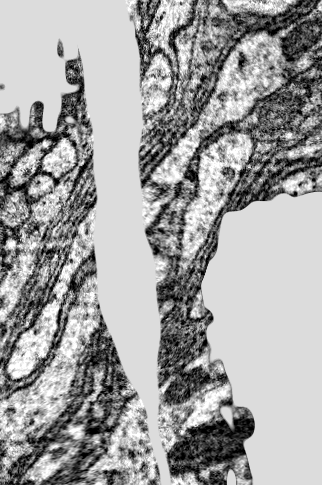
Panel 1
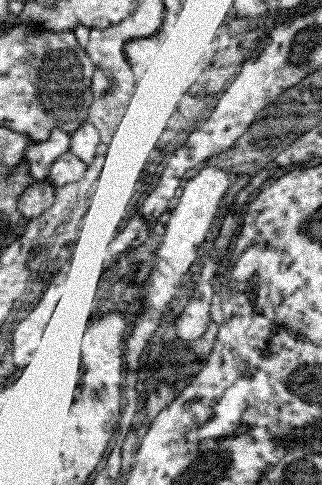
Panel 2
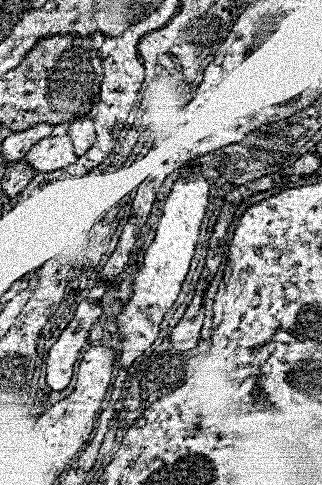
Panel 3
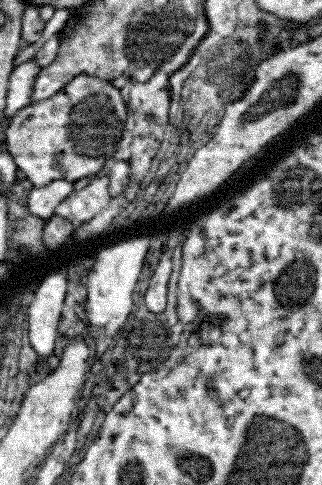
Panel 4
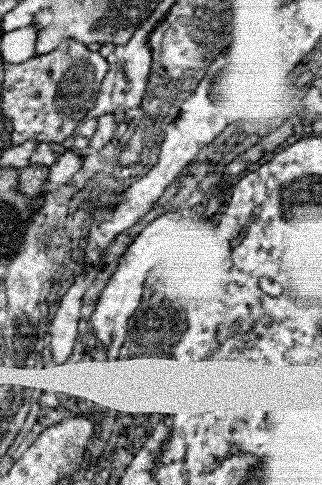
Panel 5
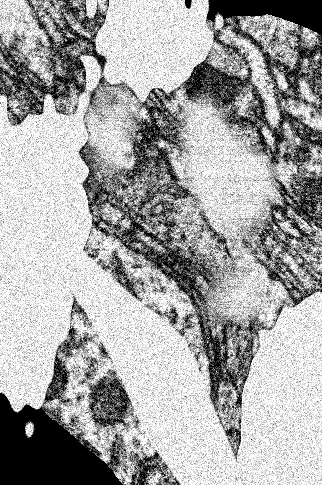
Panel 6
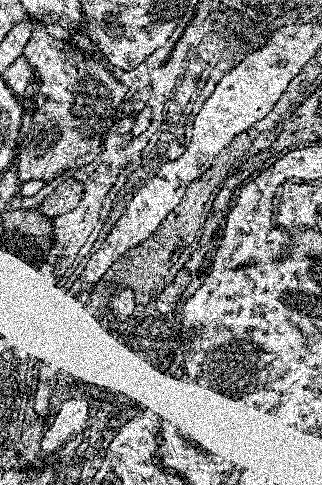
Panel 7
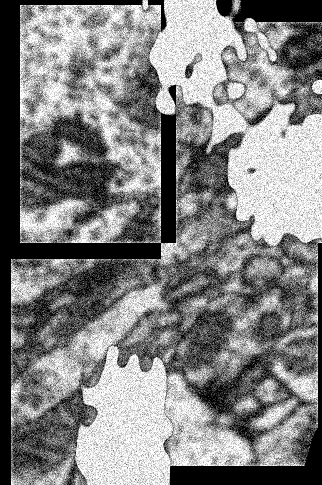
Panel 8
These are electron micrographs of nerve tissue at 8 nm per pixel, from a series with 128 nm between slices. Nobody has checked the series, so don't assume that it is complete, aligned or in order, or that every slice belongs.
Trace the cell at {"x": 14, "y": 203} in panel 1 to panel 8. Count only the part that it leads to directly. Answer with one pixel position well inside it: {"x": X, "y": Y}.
{"x": 260, "y": 270}

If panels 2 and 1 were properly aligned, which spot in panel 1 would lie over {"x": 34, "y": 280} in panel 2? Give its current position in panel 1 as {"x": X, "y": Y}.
{"x": 34, "y": 290}

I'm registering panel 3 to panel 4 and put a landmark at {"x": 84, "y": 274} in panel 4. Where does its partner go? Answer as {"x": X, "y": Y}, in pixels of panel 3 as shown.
{"x": 109, "y": 316}

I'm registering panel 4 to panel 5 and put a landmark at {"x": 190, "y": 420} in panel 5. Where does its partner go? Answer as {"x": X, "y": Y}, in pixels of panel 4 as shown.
{"x": 182, "y": 381}

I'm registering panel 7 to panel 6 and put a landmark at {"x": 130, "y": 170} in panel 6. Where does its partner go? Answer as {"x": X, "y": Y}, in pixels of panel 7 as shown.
{"x": 126, "y": 287}

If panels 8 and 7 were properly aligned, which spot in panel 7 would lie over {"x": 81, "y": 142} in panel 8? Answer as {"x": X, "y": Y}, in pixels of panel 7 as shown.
{"x": 297, "y": 292}

